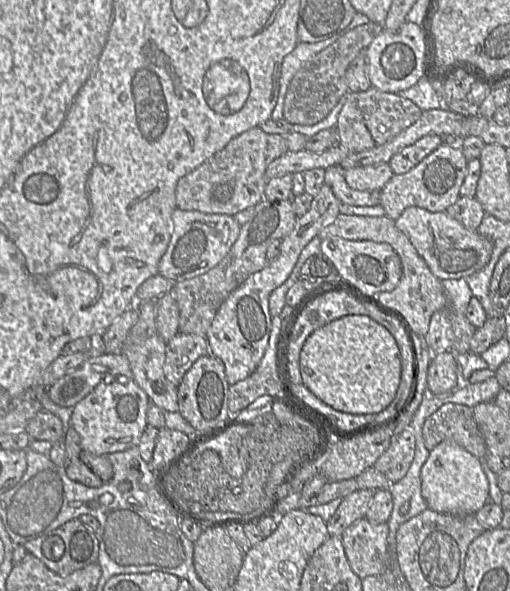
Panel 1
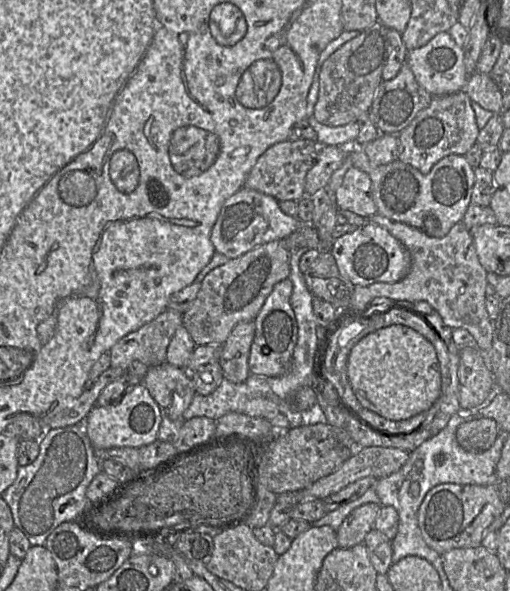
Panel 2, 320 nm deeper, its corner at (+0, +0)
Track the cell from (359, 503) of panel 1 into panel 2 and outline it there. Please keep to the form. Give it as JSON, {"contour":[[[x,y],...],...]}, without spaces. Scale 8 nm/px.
{"contour":[[[364,504],[353,510],[336,531],[339,548],[347,549],[362,544],[379,514],[381,505]]]}

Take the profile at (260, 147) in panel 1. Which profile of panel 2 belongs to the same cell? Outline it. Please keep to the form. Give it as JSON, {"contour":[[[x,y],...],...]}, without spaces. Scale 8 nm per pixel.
{"contour":[[[310,140],[282,141],[269,147],[257,160],[249,172],[244,186],[256,190],[277,201],[298,202],[305,193],[305,179],[308,171],[315,165],[319,152],[316,142]]]}

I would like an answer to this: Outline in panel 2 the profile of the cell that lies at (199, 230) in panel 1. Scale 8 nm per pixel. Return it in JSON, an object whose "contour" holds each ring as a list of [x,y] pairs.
{"contour":[[[243,187],[223,204],[212,227],[210,239],[215,252],[223,254],[229,259],[234,259],[259,245],[286,239],[300,225],[301,222],[298,218],[288,216],[282,212],[279,201],[275,198]]]}

